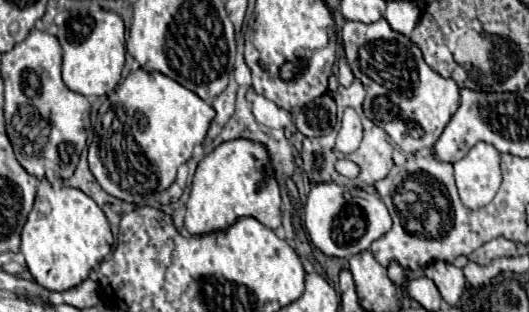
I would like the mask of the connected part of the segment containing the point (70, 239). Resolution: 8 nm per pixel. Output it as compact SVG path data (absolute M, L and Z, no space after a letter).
M47 178L39 182L33 210L21 232L21 252L31 276L41 286L57 292L73 288L111 252L111 244L109 222L93 198L71 186L53 190Z

